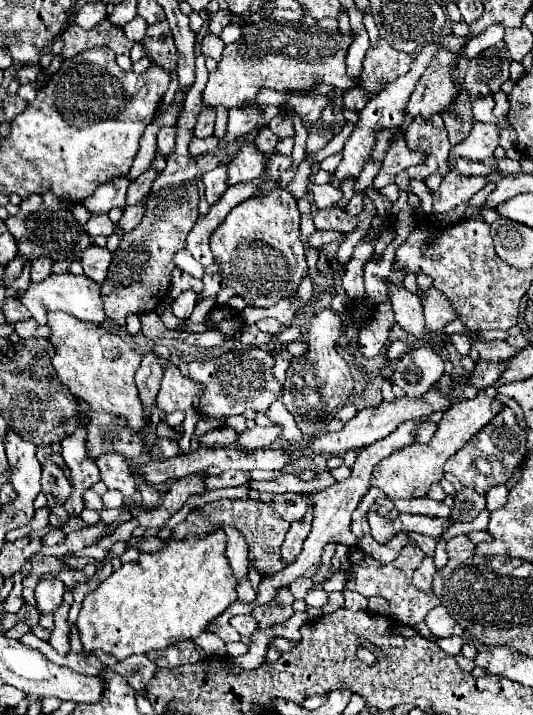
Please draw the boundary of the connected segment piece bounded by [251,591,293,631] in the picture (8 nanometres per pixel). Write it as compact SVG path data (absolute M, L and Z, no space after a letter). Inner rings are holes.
M279 591L277 599L271 601L271 603L265 603L265 605L257 605L251 615L257 619L259 623L259 629L265 631L265 629L271 629L271 627L277 627L277 625L283 625L291 615L293 615L293 597L289 591Z

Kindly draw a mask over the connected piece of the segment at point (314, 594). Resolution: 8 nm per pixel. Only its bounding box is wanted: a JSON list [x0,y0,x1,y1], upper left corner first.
[305,587,329,607]

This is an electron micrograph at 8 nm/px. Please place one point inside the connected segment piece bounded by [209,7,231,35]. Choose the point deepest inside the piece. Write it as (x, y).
(219, 22)

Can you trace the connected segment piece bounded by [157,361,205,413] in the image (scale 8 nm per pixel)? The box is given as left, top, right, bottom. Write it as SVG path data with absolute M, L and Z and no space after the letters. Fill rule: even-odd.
M171 361L165 363L163 367L163 379L161 379L161 389L157 395L157 407L163 413L171 413L175 409L187 411L193 407L193 399L205 391L205 387L189 377L183 377L179 367Z

